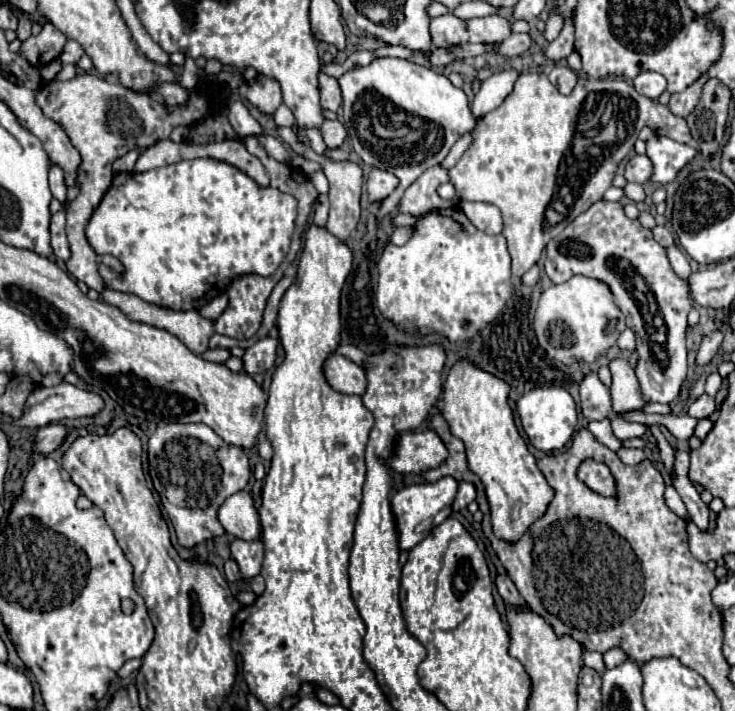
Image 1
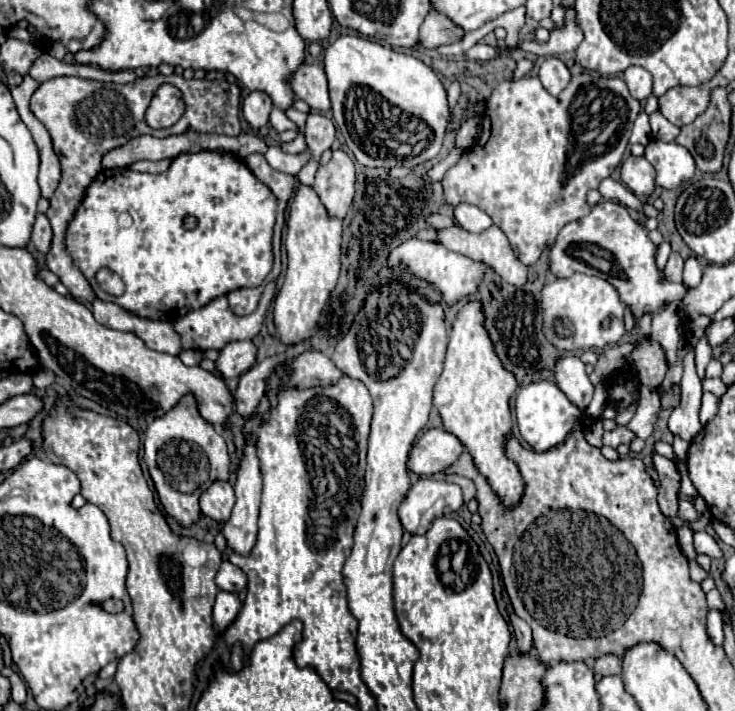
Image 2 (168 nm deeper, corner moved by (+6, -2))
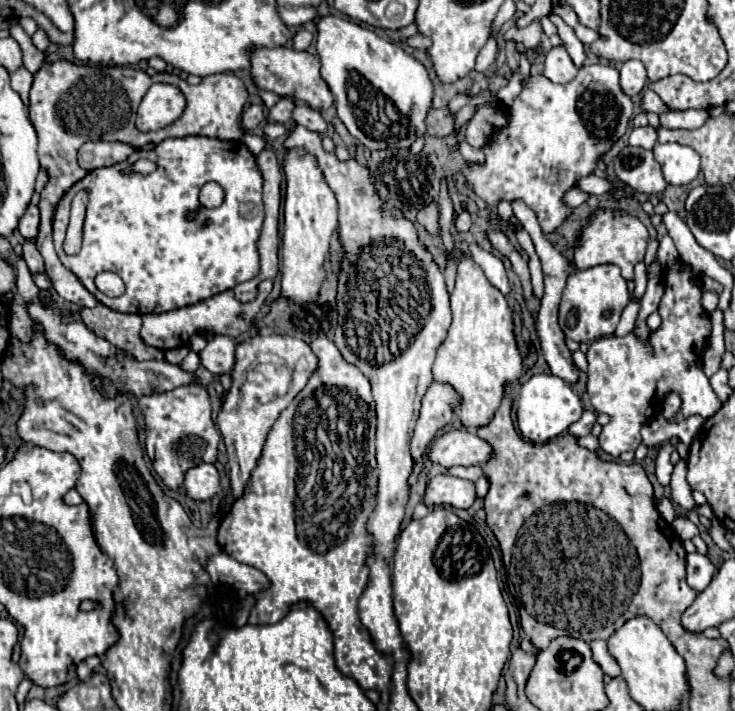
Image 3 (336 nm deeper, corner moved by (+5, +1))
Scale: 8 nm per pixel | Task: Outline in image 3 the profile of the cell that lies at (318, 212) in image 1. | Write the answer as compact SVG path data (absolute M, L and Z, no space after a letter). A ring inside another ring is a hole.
M296 104L296 106L294 106L294 110L292 110L292 120L294 120L296 124L302 124L302 126L308 128L308 130L318 132L318 134L326 132L326 122L324 122L324 118L320 116L320 112L312 110L312 108L306 106L306 104L302 104L302 106Z

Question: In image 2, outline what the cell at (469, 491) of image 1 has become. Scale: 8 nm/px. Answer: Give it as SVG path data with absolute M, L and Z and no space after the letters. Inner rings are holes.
M449 475L449 477L445 477L445 479L451 481L451 483L457 483L457 485L463 489L463 501L465 501L465 503L469 503L469 501L475 497L475 485L473 485L471 479L461 477L461 475Z

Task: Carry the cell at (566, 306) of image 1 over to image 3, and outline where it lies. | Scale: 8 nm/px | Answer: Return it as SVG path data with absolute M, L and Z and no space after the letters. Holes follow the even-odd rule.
M600 264L588 270L578 270L568 278L560 302L560 328L576 342L594 342L602 336L612 336L622 310L630 302L626 280L616 264Z

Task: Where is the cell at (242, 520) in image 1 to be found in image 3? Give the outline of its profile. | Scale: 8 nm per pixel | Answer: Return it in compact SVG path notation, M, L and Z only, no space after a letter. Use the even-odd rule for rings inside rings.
M198 464L184 472L184 490L194 500L210 500L220 490L220 476L212 464Z

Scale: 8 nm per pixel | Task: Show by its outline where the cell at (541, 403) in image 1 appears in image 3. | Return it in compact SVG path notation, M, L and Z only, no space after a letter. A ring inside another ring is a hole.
M538 374L538 376L532 376L520 388L517 404L518 428L526 440L532 440L536 444L548 442L550 438L556 438L558 434L566 432L568 426L582 416L582 412L584 410L582 410L580 398L570 388L570 384L558 376Z

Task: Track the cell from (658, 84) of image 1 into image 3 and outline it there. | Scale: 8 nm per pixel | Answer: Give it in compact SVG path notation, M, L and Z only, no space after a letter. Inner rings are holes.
M626 60L620 68L620 88L628 96L636 96L646 86L646 68L640 60Z

